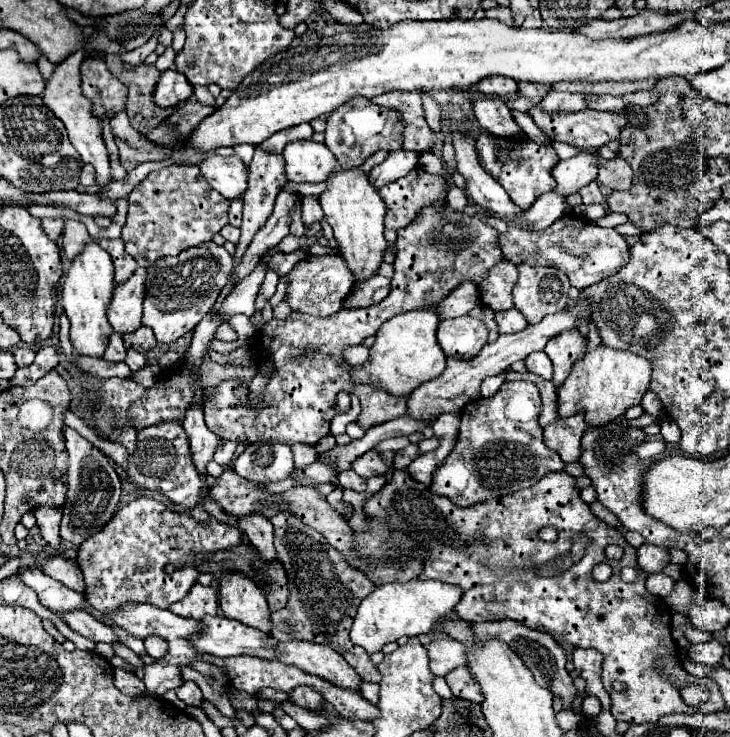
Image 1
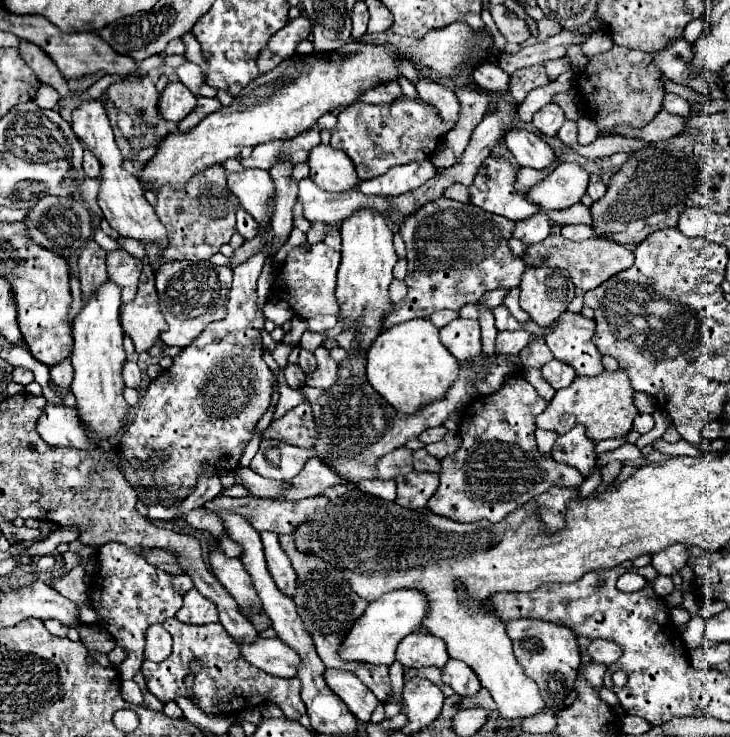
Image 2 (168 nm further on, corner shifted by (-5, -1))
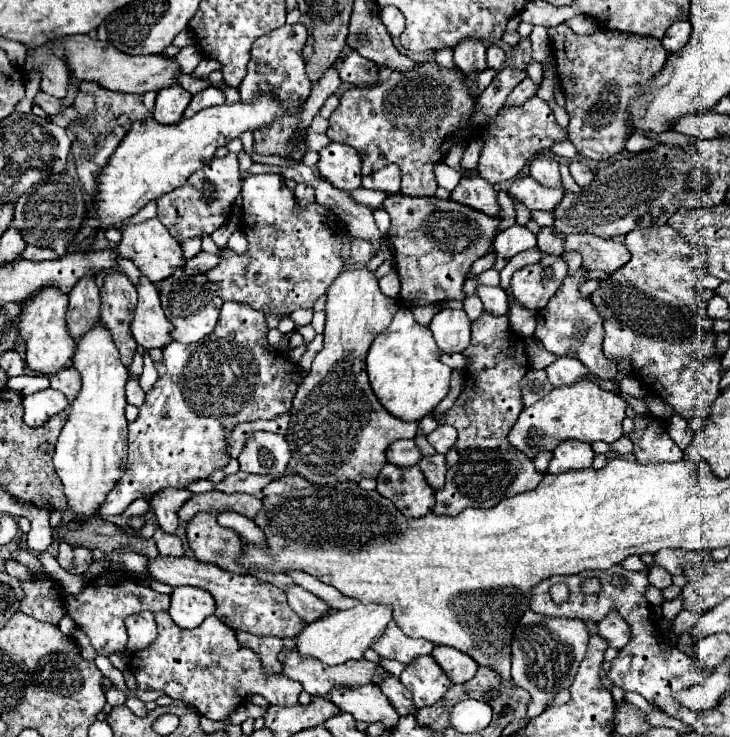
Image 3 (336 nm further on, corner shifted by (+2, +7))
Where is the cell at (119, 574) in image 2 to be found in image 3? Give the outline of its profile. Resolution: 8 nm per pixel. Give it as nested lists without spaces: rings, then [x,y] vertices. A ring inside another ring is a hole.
[[[107,572],[97,582],[103,582],[105,586],[93,586],[89,582],[79,594],[67,596],[67,614],[77,622],[77,626],[87,634],[91,640],[91,646],[95,648],[97,656],[111,656],[115,652],[123,652],[127,646],[127,630],[125,630],[125,618],[135,612],[159,612],[167,610],[171,598],[165,594],[157,594],[147,586],[141,586],[127,574],[119,572]]]

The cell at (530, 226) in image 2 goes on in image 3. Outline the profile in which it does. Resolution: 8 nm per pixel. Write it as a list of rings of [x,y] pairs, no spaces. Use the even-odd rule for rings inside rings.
[[[511,226],[503,232],[499,232],[495,236],[495,242],[493,242],[493,250],[495,250],[495,256],[497,258],[513,258],[515,254],[523,252],[523,250],[529,250],[537,246],[537,238],[533,232],[529,232],[525,226]]]

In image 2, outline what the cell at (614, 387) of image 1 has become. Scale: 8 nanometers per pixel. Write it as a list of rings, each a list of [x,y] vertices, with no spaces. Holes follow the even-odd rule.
[[[618,368],[614,372],[604,370],[598,376],[592,378],[576,378],[570,386],[556,392],[556,396],[550,400],[548,408],[536,418],[538,428],[554,430],[558,434],[568,432],[576,424],[586,426],[586,434],[592,440],[606,440],[616,438],[622,434],[628,434],[632,430],[632,422],[638,416],[638,408],[634,404],[634,388],[630,386],[626,368]]]

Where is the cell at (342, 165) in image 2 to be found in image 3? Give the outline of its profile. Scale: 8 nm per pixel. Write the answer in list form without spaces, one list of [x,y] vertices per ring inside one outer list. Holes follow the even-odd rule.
[[[331,142],[319,154],[321,160],[317,164],[317,170],[327,182],[347,192],[361,186],[361,156],[357,156],[355,148]]]

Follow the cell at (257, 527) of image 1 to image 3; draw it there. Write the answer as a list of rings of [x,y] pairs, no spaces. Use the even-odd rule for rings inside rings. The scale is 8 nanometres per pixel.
[[[291,586],[287,590],[287,600],[289,606],[309,624],[315,622],[317,618],[323,618],[325,612],[329,612],[329,604],[323,602],[321,598],[317,598],[315,594],[303,590],[301,586]]]

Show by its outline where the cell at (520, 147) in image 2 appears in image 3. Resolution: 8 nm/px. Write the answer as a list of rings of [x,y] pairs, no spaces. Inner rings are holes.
[[[537,156],[531,162],[531,176],[549,188],[561,186],[561,174],[559,174],[559,164],[553,158],[547,156]]]

